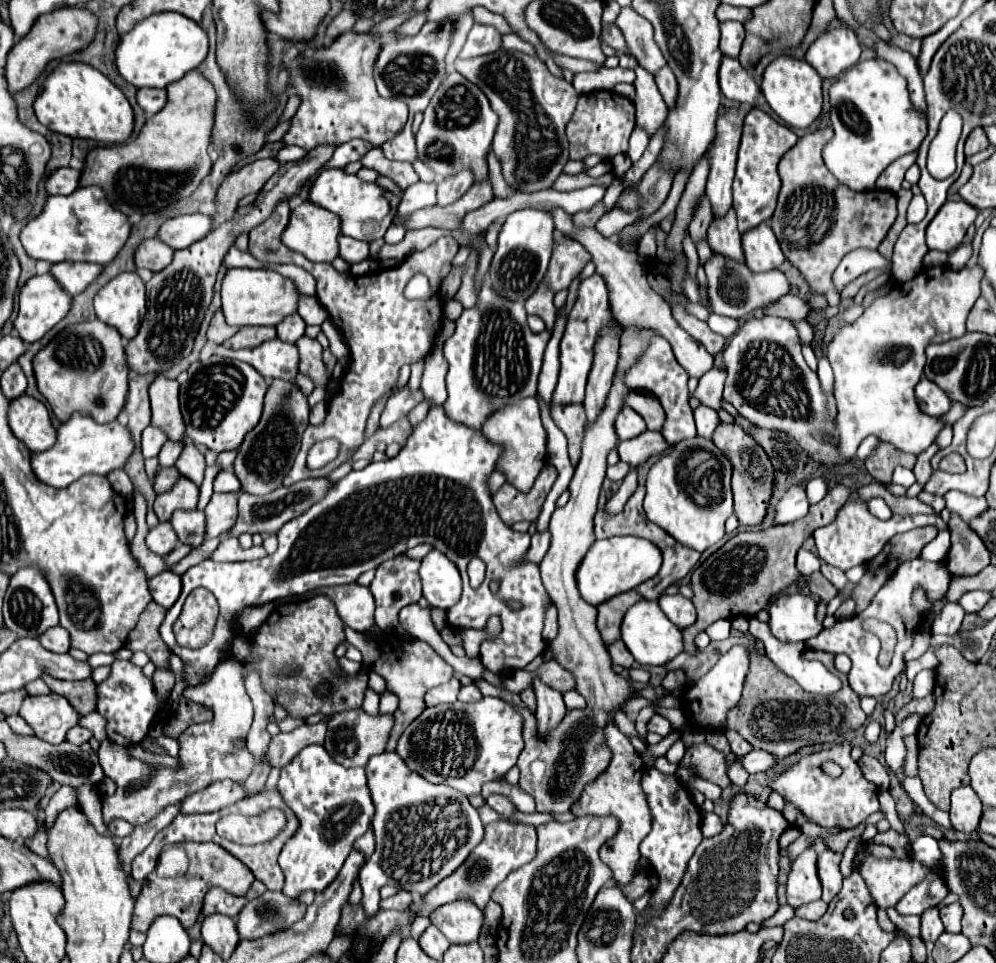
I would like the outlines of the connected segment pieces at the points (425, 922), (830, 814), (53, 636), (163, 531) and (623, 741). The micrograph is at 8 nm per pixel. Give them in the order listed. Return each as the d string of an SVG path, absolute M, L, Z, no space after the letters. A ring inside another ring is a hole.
M418 916L414 922L412 922L412 928L410 928L410 936L414 938L414 940L418 940L420 938L420 934L426 930L430 926L430 920L426 918L426 916Z
M836 744L830 750L822 750L810 756L804 756L798 764L794 764L788 772L784 772L774 782L774 792L782 794L786 800L794 802L802 808L804 816L824 828L856 828L860 822L864 822L872 812L880 810L878 804L878 788L864 780L858 764L850 758L850 744ZM832 760L842 768L842 774L838 778L828 776L822 770L822 764Z
M54 626L52 630L48 630L48 634L42 634L40 642L50 652L64 654L64 652L70 650L70 636L62 626Z
M160 522L156 528L152 528L146 536L146 544L158 556L170 554L178 546L178 538L176 538L176 532L174 532L172 524L170 522Z
M608 724L604 732L608 740L606 744L612 750L612 762L604 774L600 774L584 788L580 800L572 806L572 812L576 816L616 816L620 820L620 832L604 844L604 848L600 850L600 858L610 866L620 886L626 886L634 878L636 862L640 860L638 846L648 836L648 830L652 830L652 814L648 814L648 802L640 786L640 776L644 774L642 758L616 726Z

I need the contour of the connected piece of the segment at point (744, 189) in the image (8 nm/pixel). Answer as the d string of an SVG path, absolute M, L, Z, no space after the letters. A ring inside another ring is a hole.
M752 108L748 116L744 118L744 132L742 132L742 142L738 150L738 168L736 168L736 178L732 186L734 194L734 210L738 216L738 230L744 234L758 224L766 222L776 208L776 198L780 192L780 176L776 172L780 158L796 144L798 136L778 124L774 118L770 118L766 112Z

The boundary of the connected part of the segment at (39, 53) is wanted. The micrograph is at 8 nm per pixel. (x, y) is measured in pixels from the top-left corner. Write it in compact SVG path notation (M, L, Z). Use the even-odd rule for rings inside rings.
M66 6L54 10L52 14L40 16L32 32L28 32L18 44L14 44L14 48L8 54L8 62L4 70L4 76L8 80L8 90L12 94L24 90L44 72L48 62L84 50L84 46L88 46L88 42L92 42L94 36L96 36L96 16L90 10Z

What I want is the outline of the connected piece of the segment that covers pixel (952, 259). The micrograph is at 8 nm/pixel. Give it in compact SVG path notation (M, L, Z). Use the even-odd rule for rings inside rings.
M964 244L964 246L960 246L958 250L954 250L948 256L948 266L952 270L960 270L960 268L966 266L966 262L970 260L970 256L972 256L972 244Z

